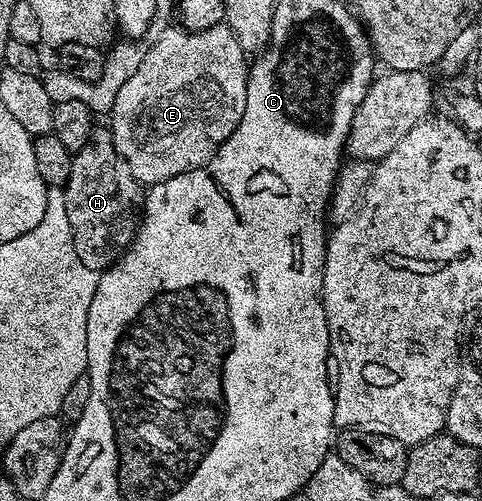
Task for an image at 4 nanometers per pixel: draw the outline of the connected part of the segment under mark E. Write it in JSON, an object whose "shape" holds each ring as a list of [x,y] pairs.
{"shape":[[[225,22],[203,31],[188,31],[181,26],[174,25],[167,31],[160,32],[158,40],[151,47],[147,46],[143,50],[140,69],[136,69],[136,73],[132,73],[132,77],[122,79],[119,84],[118,92],[114,95],[114,104],[110,107],[110,124],[108,124],[110,136],[116,145],[116,153],[120,153],[120,157],[128,165],[128,169],[132,169],[132,177],[136,177],[139,185],[163,183],[172,177],[180,177],[180,173],[188,173],[197,167],[205,167],[207,161],[218,152],[222,142],[228,137],[232,137],[236,125],[240,125],[248,97],[248,55],[242,50],[240,41],[236,41],[232,29],[227,27]]]}

